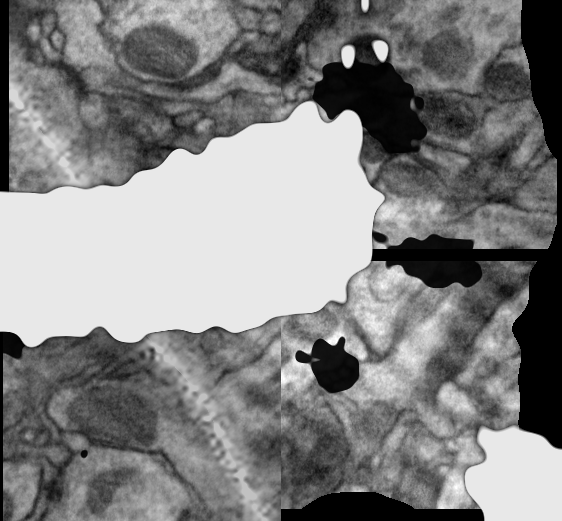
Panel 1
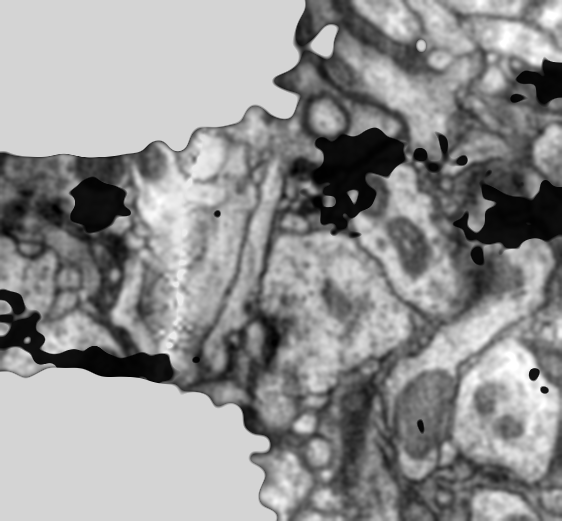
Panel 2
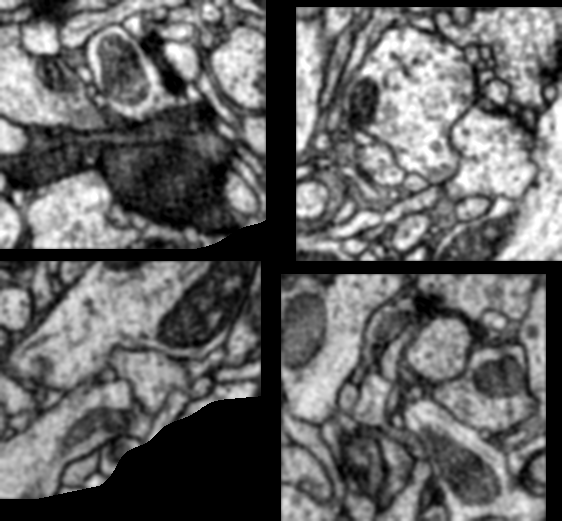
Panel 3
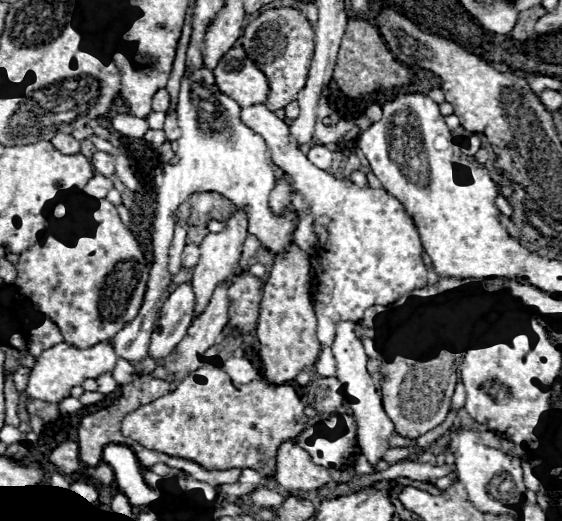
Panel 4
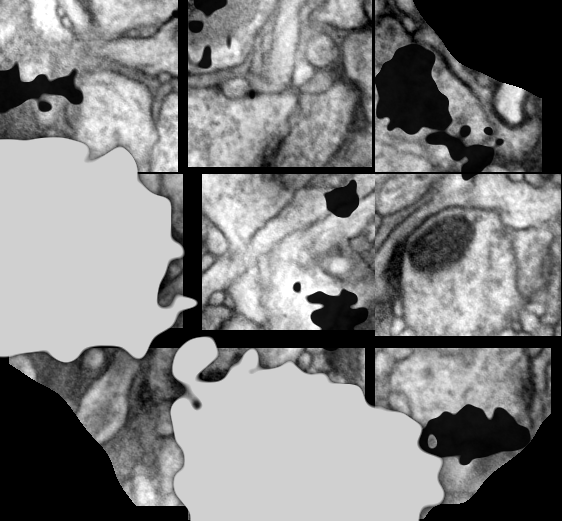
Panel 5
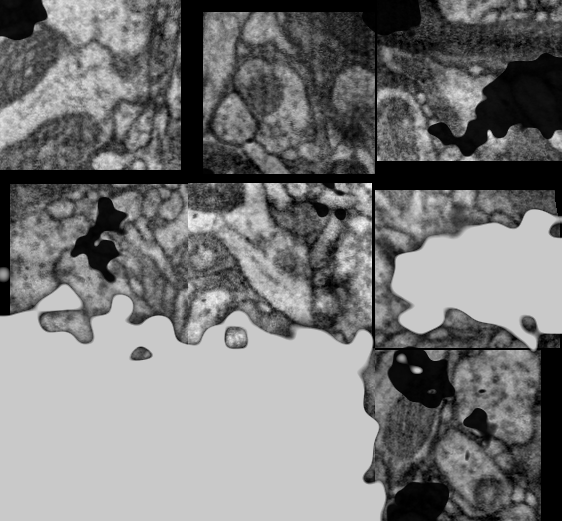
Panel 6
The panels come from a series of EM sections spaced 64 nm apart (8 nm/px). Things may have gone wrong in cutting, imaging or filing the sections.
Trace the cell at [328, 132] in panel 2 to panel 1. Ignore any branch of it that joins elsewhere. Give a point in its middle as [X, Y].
[388, 279]

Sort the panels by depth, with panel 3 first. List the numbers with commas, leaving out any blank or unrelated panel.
3, 6, 4, 5, 1, 2

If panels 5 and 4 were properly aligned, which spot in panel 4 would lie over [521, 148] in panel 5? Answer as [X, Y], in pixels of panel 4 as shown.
[90, 430]

